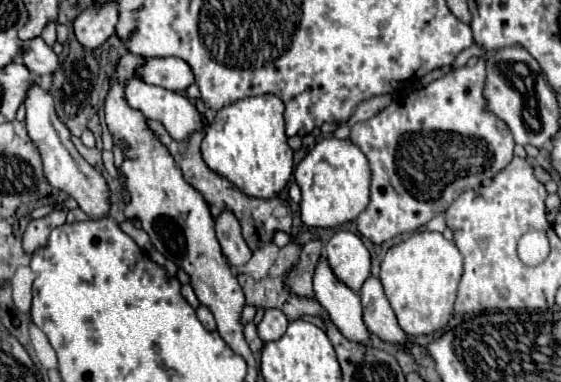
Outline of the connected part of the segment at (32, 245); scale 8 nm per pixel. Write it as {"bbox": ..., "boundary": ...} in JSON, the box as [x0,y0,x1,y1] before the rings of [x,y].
{"bbox":[22,209,66,253],"boundary":[[[56,209],[56,211],[52,211],[50,215],[46,215],[42,219],[32,219],[30,225],[24,231],[24,237],[22,237],[24,251],[34,253],[38,247],[46,245],[50,231],[58,225],[64,225],[64,223],[66,223],[66,213],[62,209]]]}

